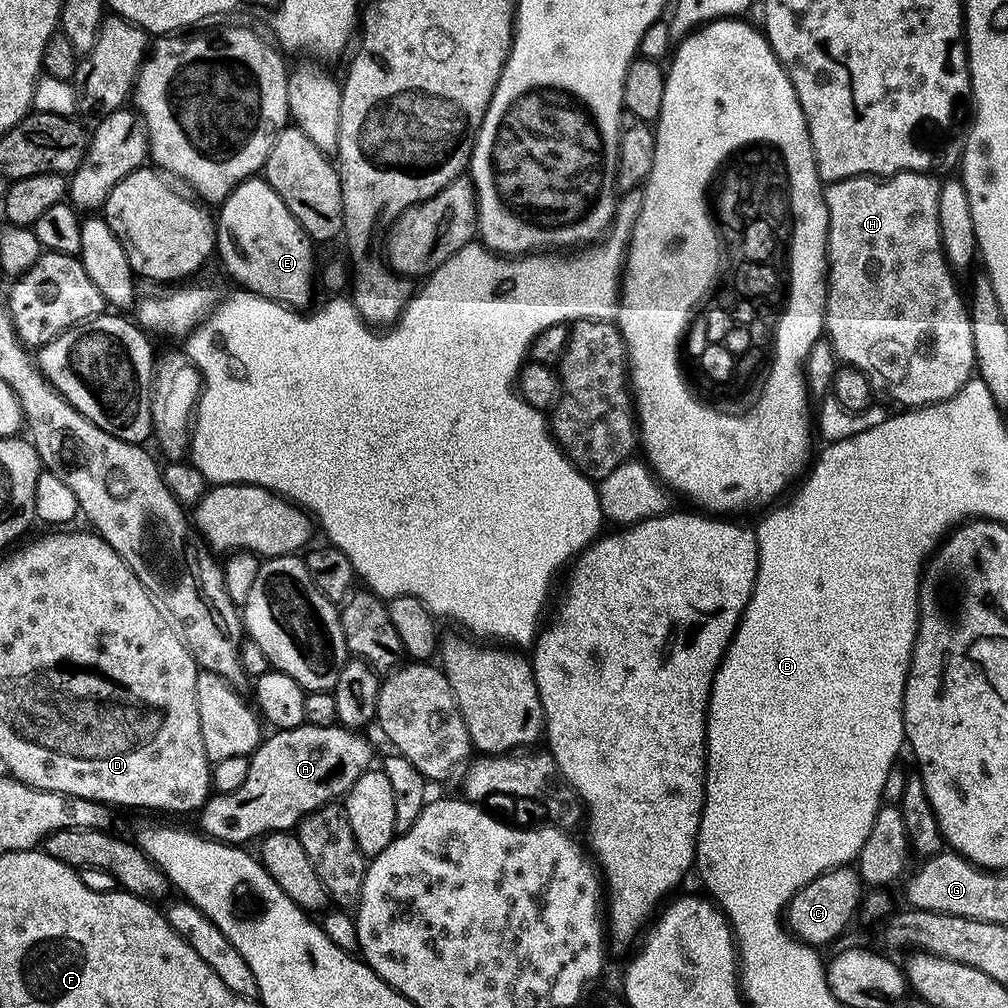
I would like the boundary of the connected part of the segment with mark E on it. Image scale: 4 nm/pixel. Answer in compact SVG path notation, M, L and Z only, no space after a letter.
M255 176L241 184L219 205L220 217L214 220L215 255L237 280L241 289L276 300L290 308L304 310L312 300L313 241L298 226L294 214L286 210L286 202L263 177Z

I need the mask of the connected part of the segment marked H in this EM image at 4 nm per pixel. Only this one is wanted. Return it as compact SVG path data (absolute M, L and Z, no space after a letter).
M898 172L895 176L887 178L877 178L874 176L852 176L848 180L834 180L831 181L824 188L824 201L826 202L826 210L828 211L828 297L824 303L824 332L827 338L833 344L833 354L835 359L841 365L849 368L856 368L865 376L870 382L873 393L885 396L885 401L893 400L894 403L900 404L896 406L903 406L905 409L911 410L913 408L922 408L925 404L937 404L946 398L950 398L954 394L958 394L958 390L962 390L962 386L966 386L968 380L973 379L976 372L976 355L974 354L974 330L970 330L970 318L968 317L969 305L960 297L960 288L956 285L954 269L944 257L944 247L940 241L940 227L938 226L938 194L940 193L941 181L935 175L925 174L923 172Z

